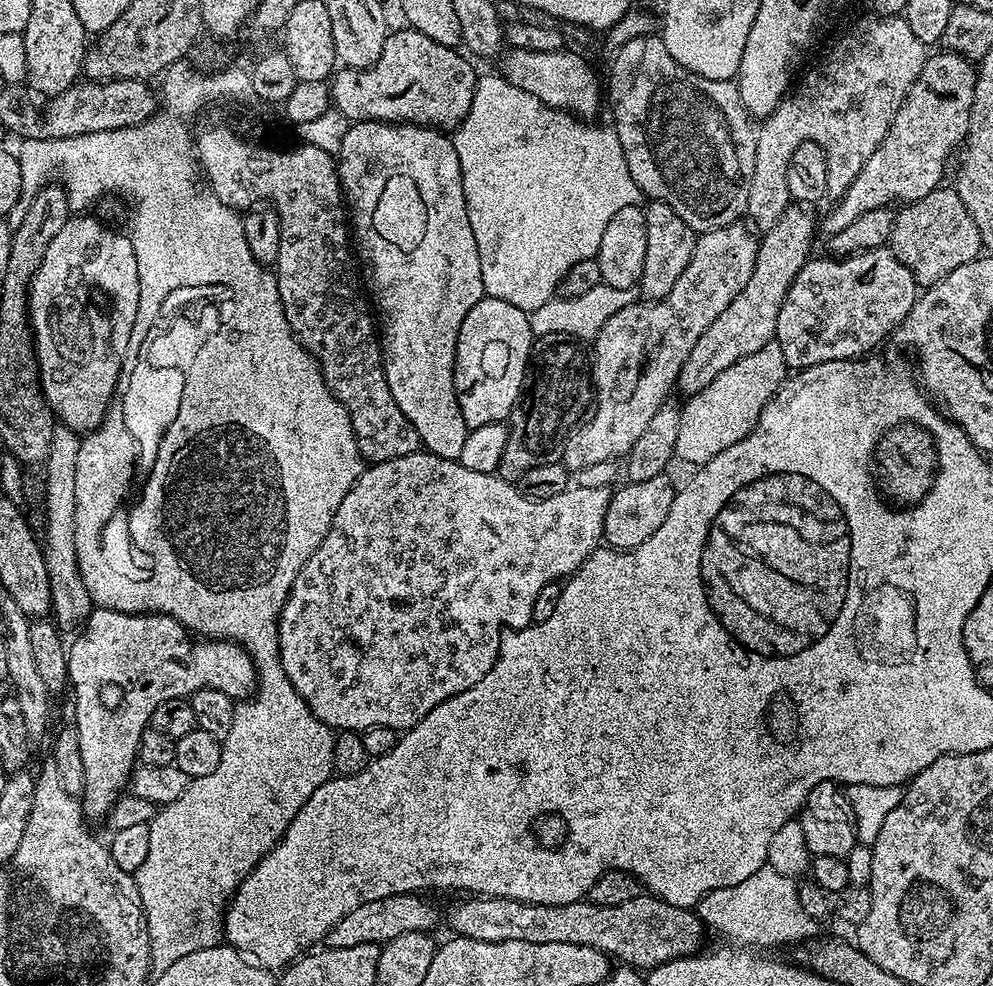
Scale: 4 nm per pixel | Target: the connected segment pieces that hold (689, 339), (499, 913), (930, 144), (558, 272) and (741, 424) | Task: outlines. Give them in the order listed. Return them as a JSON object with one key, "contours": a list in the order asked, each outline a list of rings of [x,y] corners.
{"contours":[[[[737,222],[728,228],[699,233],[694,254],[690,254],[690,266],[682,270],[678,283],[674,290],[670,290],[666,299],[626,306],[626,310],[618,310],[618,314],[614,314],[614,318],[610,318],[610,322],[602,326],[594,341],[596,356],[594,352],[594,359],[590,364],[594,381],[594,411],[583,423],[573,428],[564,441],[562,463],[569,473],[574,474],[582,466],[590,466],[593,462],[627,457],[631,447],[645,433],[646,426],[653,421],[654,414],[669,399],[668,391],[677,387],[680,371],[686,358],[690,358],[690,350],[694,350],[694,342],[698,342],[706,326],[710,326],[710,322],[714,322],[714,318],[718,318],[718,314],[722,314],[722,310],[726,310],[726,306],[734,302],[738,290],[742,290],[742,286],[750,282],[758,240],[742,225],[743,223]]],[[[641,894],[630,898],[630,902],[621,902],[619,906],[598,906],[597,904],[589,904],[587,899],[579,900],[573,904],[563,904],[562,906],[546,906],[545,904],[531,904],[530,902],[518,902],[510,898],[502,898],[501,896],[477,896],[471,898],[460,898],[460,901],[453,906],[448,912],[448,924],[453,929],[451,930],[457,936],[465,936],[466,938],[474,938],[478,942],[570,942],[574,946],[594,946],[594,950],[602,950],[610,958],[616,956],[620,959],[621,965],[634,968],[637,970],[651,970],[669,964],[672,960],[680,960],[684,956],[694,956],[701,951],[700,943],[704,940],[706,929],[704,923],[696,915],[695,911],[687,908],[679,908],[678,906],[670,906],[670,902],[660,900],[657,896],[651,894]]],[[[940,50],[937,56],[929,55],[924,61],[922,70],[916,75],[916,80],[908,88],[906,98],[878,150],[866,158],[866,166],[858,170],[858,178],[850,182],[844,195],[835,201],[836,204],[828,212],[828,217],[821,219],[819,231],[825,237],[842,234],[846,226],[850,226],[866,210],[878,210],[889,206],[912,204],[918,198],[926,198],[934,189],[941,187],[944,167],[948,164],[948,155],[959,149],[968,139],[970,130],[970,114],[974,106],[974,90],[976,89],[976,73],[973,61],[959,56],[957,52]]],[[[481,75],[476,82],[474,102],[470,102],[470,114],[454,130],[456,153],[460,159],[462,170],[462,186],[466,198],[466,210],[470,214],[470,230],[474,230],[474,242],[478,242],[478,262],[482,262],[482,282],[484,295],[493,296],[502,302],[510,302],[510,306],[518,306],[518,310],[531,314],[538,306],[546,306],[556,295],[562,278],[571,268],[579,264],[595,261],[598,246],[602,246],[602,234],[609,224],[610,218],[622,210],[622,206],[640,204],[642,193],[639,186],[630,178],[630,170],[626,166],[626,158],[622,154],[622,146],[618,142],[615,131],[611,127],[599,128],[596,122],[585,122],[558,108],[543,104],[534,94],[526,94],[526,90],[518,90],[503,75]]],[[[772,339],[762,350],[734,362],[710,386],[706,386],[696,396],[680,408],[680,425],[675,450],[675,459],[685,460],[691,466],[710,462],[722,450],[734,446],[758,422],[762,410],[768,405],[768,399],[780,389],[786,379],[786,365],[782,358],[782,346]]]]}

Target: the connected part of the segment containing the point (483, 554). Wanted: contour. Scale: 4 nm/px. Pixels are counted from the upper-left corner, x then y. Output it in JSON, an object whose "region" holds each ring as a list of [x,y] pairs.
{"region":[[[427,450],[411,452],[381,464],[365,467],[354,486],[342,498],[338,510],[332,519],[326,538],[310,554],[306,566],[294,578],[294,586],[282,606],[276,632],[280,635],[280,661],[286,678],[298,690],[301,698],[308,703],[308,709],[333,730],[360,732],[365,728],[395,728],[407,730],[419,720],[426,718],[434,706],[454,698],[470,686],[482,682],[484,675],[494,666],[496,655],[500,652],[500,637],[506,630],[527,628],[533,623],[532,611],[542,586],[563,581],[577,572],[590,558],[595,548],[601,547],[604,540],[604,519],[606,510],[612,501],[613,489],[596,486],[577,488],[569,486],[562,494],[554,498],[531,500],[521,494],[515,483],[503,480],[500,475],[487,472],[478,474],[478,470],[466,470],[459,460],[438,458]]]}

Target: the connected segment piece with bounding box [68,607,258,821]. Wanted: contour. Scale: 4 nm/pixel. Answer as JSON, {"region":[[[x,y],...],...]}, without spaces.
{"region":[[[93,607],[90,618],[85,622],[83,628],[75,633],[73,642],[68,648],[68,678],[70,681],[70,693],[76,699],[76,720],[74,726],[78,730],[78,750],[82,754],[82,770],[84,771],[84,790],[82,793],[82,807],[85,817],[89,821],[103,821],[112,808],[112,804],[129,787],[132,769],[138,764],[138,742],[144,729],[149,727],[154,710],[162,706],[170,698],[188,698],[192,693],[200,691],[201,688],[210,688],[226,694],[234,702],[243,702],[256,694],[256,663],[252,656],[241,644],[236,644],[232,640],[214,640],[211,638],[194,638],[193,633],[183,628],[173,616],[166,616],[162,612],[119,612],[109,608]]]}

